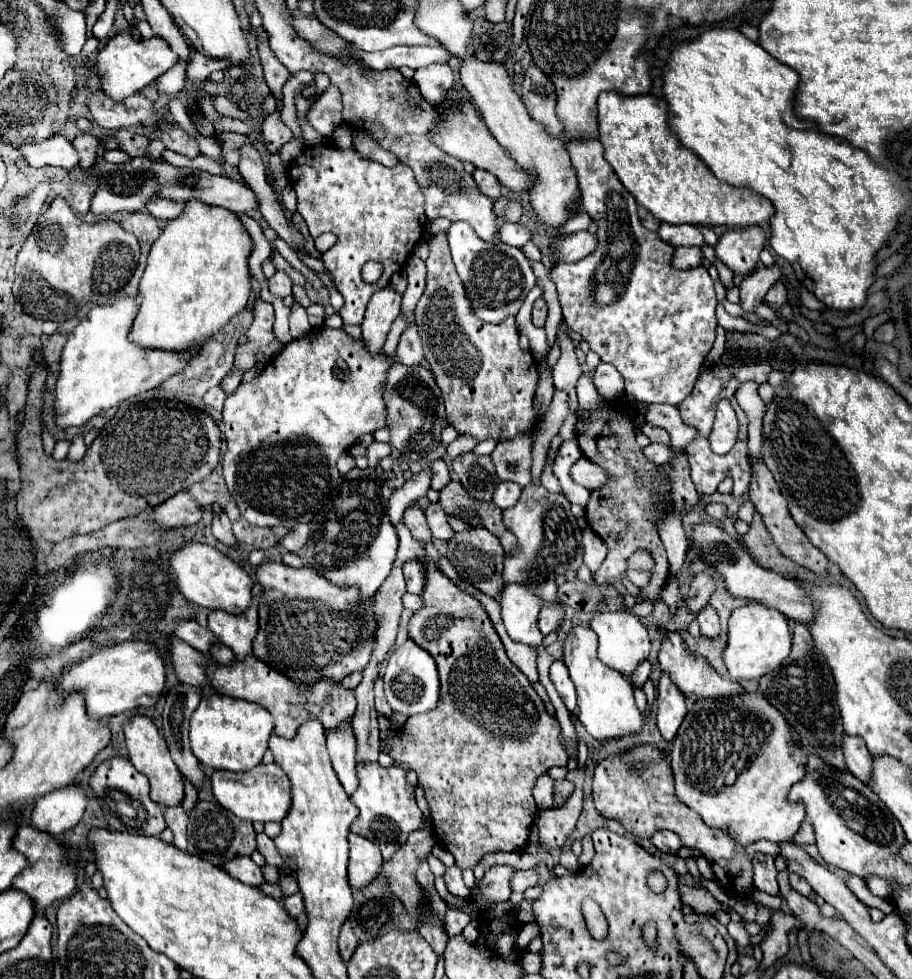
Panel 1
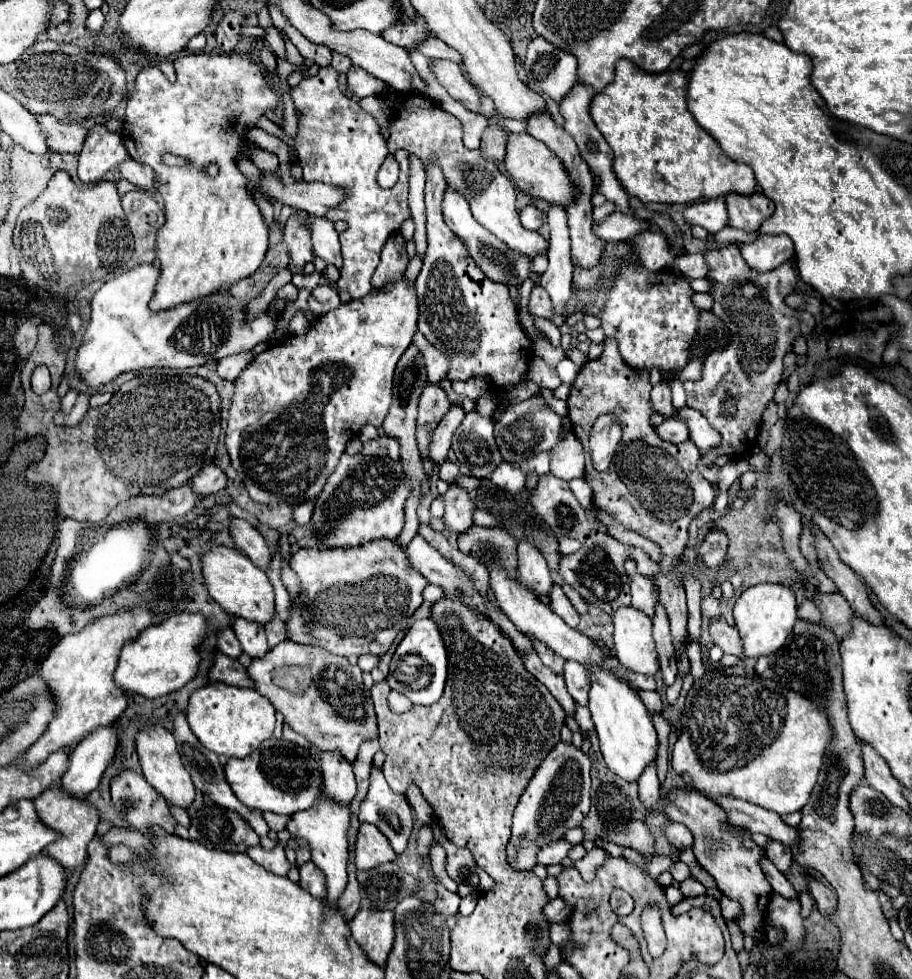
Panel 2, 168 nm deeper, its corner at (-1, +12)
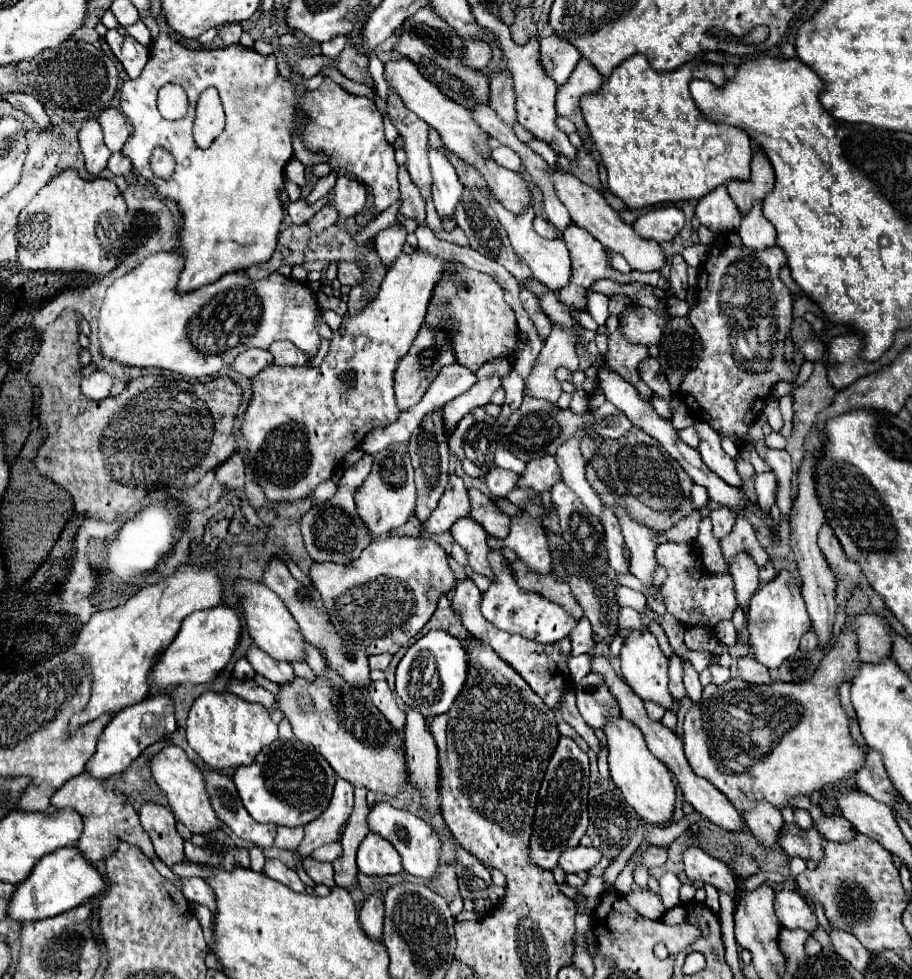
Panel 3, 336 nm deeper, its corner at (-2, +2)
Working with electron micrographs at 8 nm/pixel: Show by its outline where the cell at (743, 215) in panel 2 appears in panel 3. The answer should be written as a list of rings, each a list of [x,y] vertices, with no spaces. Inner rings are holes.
[[[754,149],[748,181],[730,181],[728,193],[736,201],[740,213],[746,213],[754,201],[762,201],[774,187],[774,169],[762,149]]]

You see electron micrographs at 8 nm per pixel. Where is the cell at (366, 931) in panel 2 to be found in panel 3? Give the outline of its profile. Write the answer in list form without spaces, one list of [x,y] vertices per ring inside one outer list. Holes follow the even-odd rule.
[[[374,893],[370,895],[360,909],[360,925],[362,929],[376,939],[382,939],[382,921],[384,921],[384,903],[382,895]]]

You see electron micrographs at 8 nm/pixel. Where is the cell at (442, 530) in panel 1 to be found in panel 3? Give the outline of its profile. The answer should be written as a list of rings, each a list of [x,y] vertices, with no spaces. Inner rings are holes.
[[[470,489],[470,505],[472,505],[472,519],[478,519],[480,525],[486,529],[488,535],[504,539],[508,535],[510,517],[496,507],[492,497],[484,495],[478,489]]]

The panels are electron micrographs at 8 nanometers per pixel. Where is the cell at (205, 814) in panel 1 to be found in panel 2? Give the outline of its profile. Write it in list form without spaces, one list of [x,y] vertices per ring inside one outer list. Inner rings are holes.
[[[205,801],[203,807],[195,811],[189,825],[189,837],[207,849],[229,853],[259,845],[259,835],[239,813],[219,807],[213,801]]]

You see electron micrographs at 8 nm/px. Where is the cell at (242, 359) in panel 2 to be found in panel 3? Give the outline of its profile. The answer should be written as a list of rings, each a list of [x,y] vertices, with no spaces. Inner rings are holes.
[[[248,349],[242,355],[238,355],[238,359],[234,359],[232,369],[240,371],[248,377],[258,375],[264,367],[268,367],[270,363],[274,363],[274,357],[268,349]]]

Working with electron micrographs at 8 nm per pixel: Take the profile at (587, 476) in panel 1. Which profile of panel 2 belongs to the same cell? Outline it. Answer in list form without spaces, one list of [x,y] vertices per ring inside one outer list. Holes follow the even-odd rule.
[[[573,435],[551,449],[551,475],[565,481],[585,475],[585,453],[577,441],[573,443]]]

